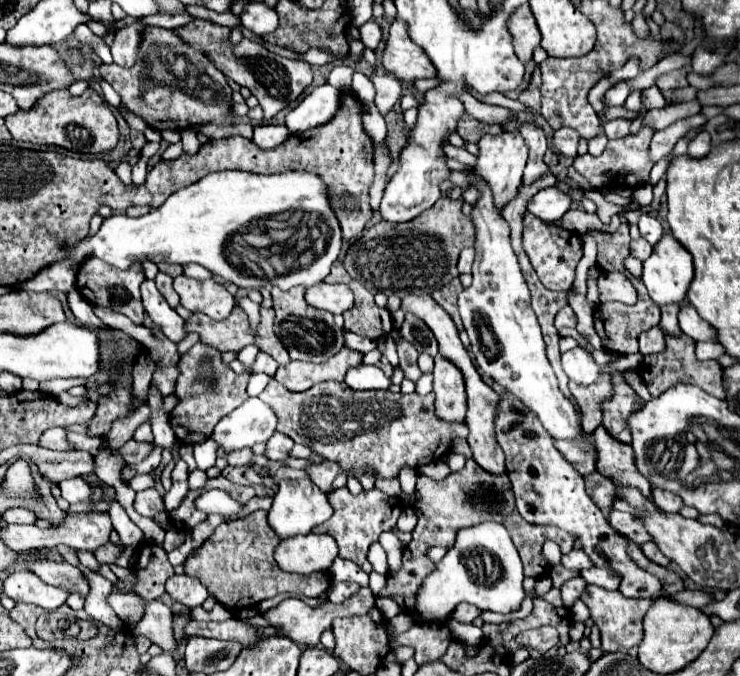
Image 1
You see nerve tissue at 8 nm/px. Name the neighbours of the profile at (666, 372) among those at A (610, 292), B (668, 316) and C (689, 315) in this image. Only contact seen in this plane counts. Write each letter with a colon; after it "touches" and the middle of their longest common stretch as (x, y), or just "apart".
A: apart
B: touches (673, 336)
C: touches (690, 337)

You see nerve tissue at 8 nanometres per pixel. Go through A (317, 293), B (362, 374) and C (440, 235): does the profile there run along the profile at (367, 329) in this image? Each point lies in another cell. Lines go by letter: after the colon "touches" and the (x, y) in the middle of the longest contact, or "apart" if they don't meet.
A: touches (353, 299)
B: apart
C: touches (363, 285)

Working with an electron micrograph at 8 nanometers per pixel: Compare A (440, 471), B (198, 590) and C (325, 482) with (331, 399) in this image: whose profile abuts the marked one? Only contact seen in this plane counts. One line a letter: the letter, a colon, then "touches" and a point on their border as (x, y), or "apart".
A: touches (429, 462)
B: apart
C: touches (337, 463)

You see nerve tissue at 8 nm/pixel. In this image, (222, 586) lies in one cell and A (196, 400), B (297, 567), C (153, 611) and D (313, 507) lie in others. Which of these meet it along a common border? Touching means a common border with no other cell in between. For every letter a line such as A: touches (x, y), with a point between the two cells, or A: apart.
A: apart
B: touches (290, 571)
C: apart
D: touches (271, 528)

